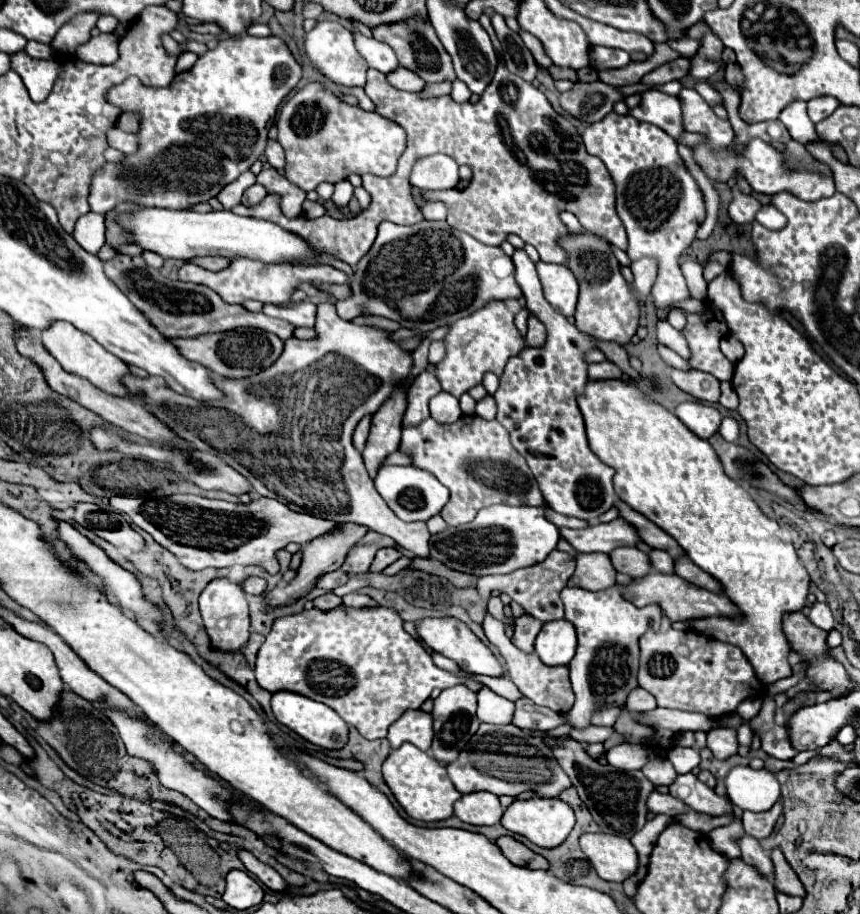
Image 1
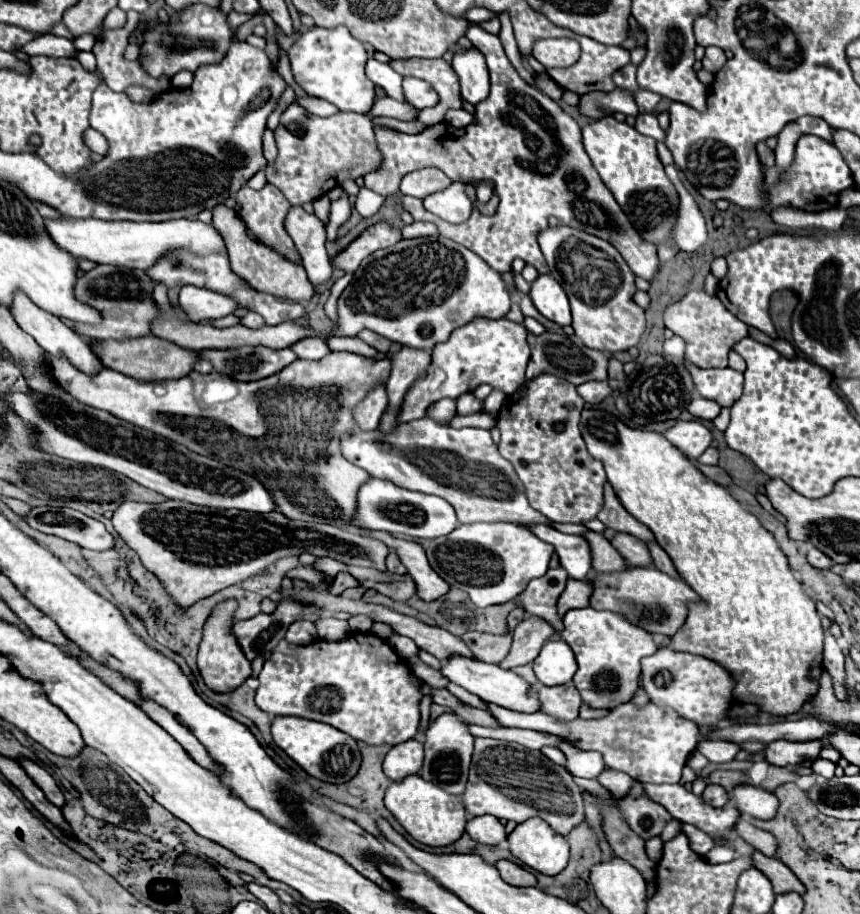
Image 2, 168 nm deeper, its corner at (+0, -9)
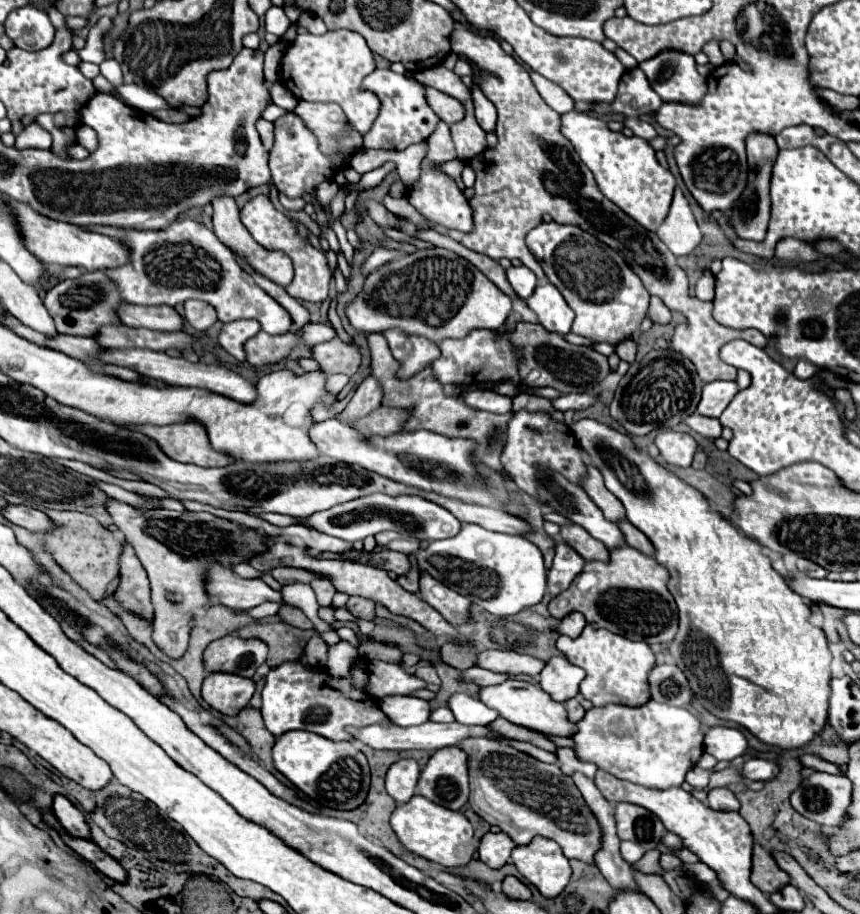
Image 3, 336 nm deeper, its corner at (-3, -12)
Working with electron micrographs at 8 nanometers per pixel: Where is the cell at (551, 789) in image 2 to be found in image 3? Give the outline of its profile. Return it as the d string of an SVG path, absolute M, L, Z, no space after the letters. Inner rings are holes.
M466 739L458 747L468 753L470 807L482 819L498 825L518 845L526 845L532 837L544 835L554 839L568 859L576 857L594 863L594 853L600 847L600 827L574 781L558 765L542 763L528 753L488 739Z

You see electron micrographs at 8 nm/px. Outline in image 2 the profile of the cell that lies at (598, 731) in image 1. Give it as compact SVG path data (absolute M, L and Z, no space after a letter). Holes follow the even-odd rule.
M467 724L469 734L475 738L495 738L501 742L515 742L527 748L543 748L543 746L557 746L559 742L563 742L561 738L555 738L553 734L543 734L543 732L533 732L533 730L521 730L521 728L505 728L505 726L497 726L497 728L483 728L477 724Z

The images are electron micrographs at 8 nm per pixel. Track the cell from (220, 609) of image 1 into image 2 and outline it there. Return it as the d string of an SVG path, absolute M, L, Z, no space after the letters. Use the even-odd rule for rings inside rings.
M227 600L227 602L221 602L213 610L211 618L205 624L203 642L199 646L199 656L197 656L197 668L201 672L205 686L213 692L219 692L219 694L227 694L227 692L237 690L251 676L251 664L247 662L247 658L243 658L243 652L239 650L239 644L235 642L235 638L231 638L231 624L233 624L231 614L235 608L237 608L237 602Z

